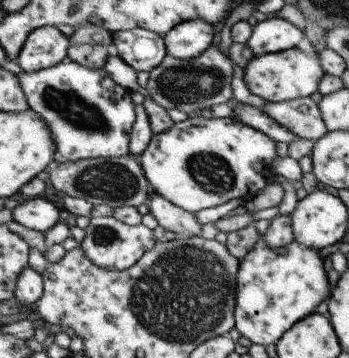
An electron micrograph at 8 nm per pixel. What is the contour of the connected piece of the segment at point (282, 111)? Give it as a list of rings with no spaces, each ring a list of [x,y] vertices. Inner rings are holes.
[[[232,61],[231,64],[233,65],[233,74],[231,79],[231,90],[233,95],[232,99],[236,103],[248,104],[255,107],[258,111],[268,115],[268,117],[271,117],[279,126],[282,126],[292,135],[295,135],[296,138],[304,138],[313,142],[318,138],[321,138],[327,132],[318,106],[314,103],[314,101],[312,101],[310,96],[304,96],[283,102],[269,102],[263,100],[262,98],[252,95],[247,90],[247,87],[242,79],[242,68],[232,63]]]

